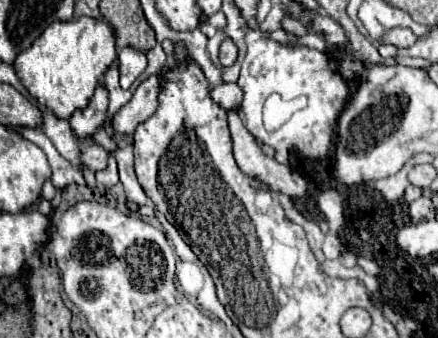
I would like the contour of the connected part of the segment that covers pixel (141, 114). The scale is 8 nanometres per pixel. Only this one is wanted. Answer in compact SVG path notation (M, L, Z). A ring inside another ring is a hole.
M152 75L136 89L130 103L126 103L112 123L106 123L106 127L116 129L116 133L132 133L138 123L146 121L158 107L158 93L162 89L162 77Z

